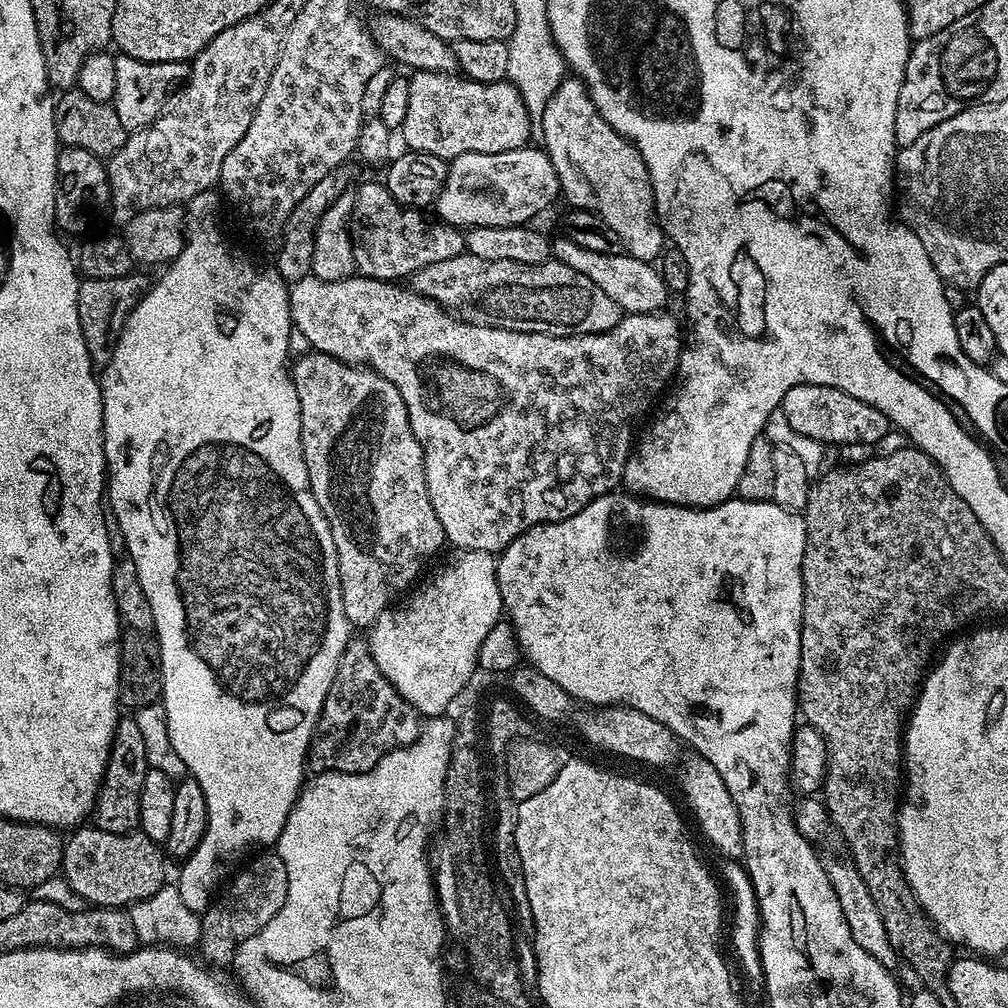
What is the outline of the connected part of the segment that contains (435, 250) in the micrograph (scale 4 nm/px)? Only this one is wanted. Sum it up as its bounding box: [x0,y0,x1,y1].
[350,182,465,281]

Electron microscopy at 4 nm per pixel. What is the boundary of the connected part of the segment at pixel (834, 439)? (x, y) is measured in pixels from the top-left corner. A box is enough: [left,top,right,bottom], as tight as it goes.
[782,384,890,446]

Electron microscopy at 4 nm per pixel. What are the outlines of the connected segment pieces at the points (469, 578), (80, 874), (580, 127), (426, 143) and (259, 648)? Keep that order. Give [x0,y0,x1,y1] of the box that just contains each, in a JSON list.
[[366,550,504,718],[62,826,165,908],[538,78,666,261],[398,71,534,162],[98,190,350,914]]

